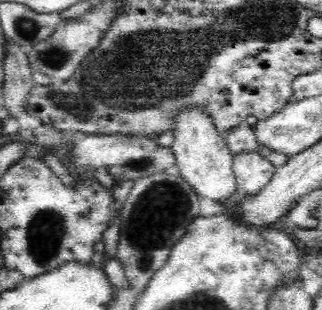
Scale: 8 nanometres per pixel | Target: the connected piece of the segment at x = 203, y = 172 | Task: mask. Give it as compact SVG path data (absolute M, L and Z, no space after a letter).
M185 106L178 110L172 129L175 139L170 146L175 164L182 177L187 180L201 198L222 202L239 189L232 170L233 154L226 144L226 135L218 131L214 119L203 108Z

